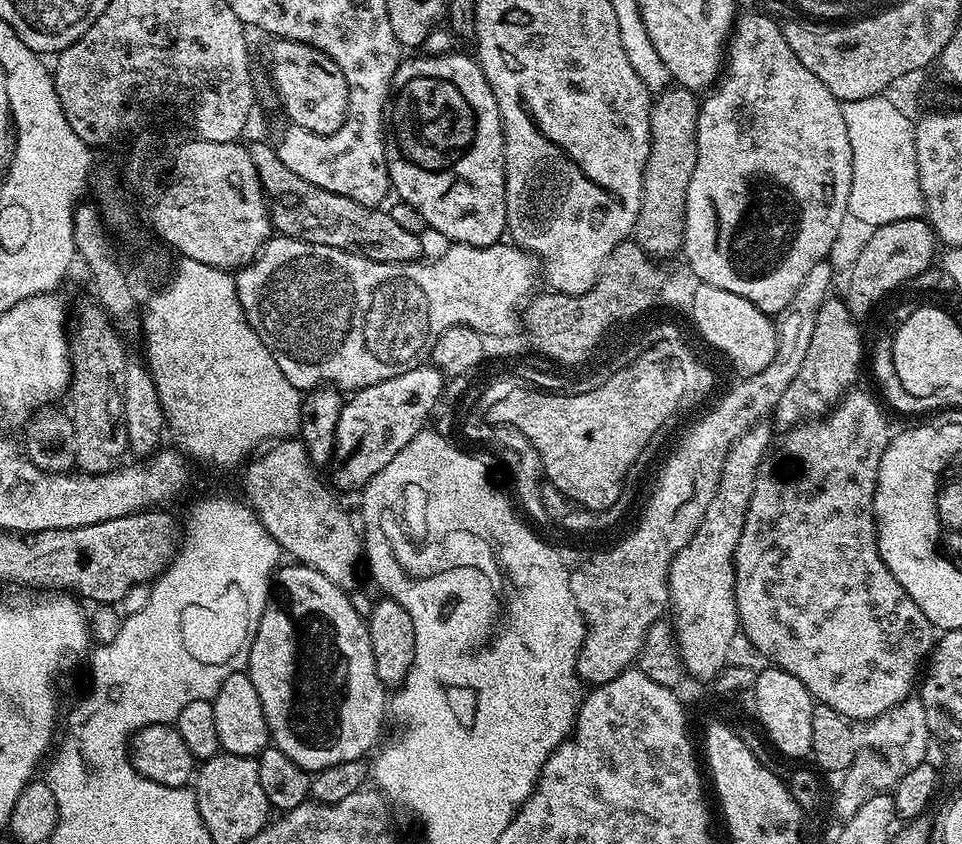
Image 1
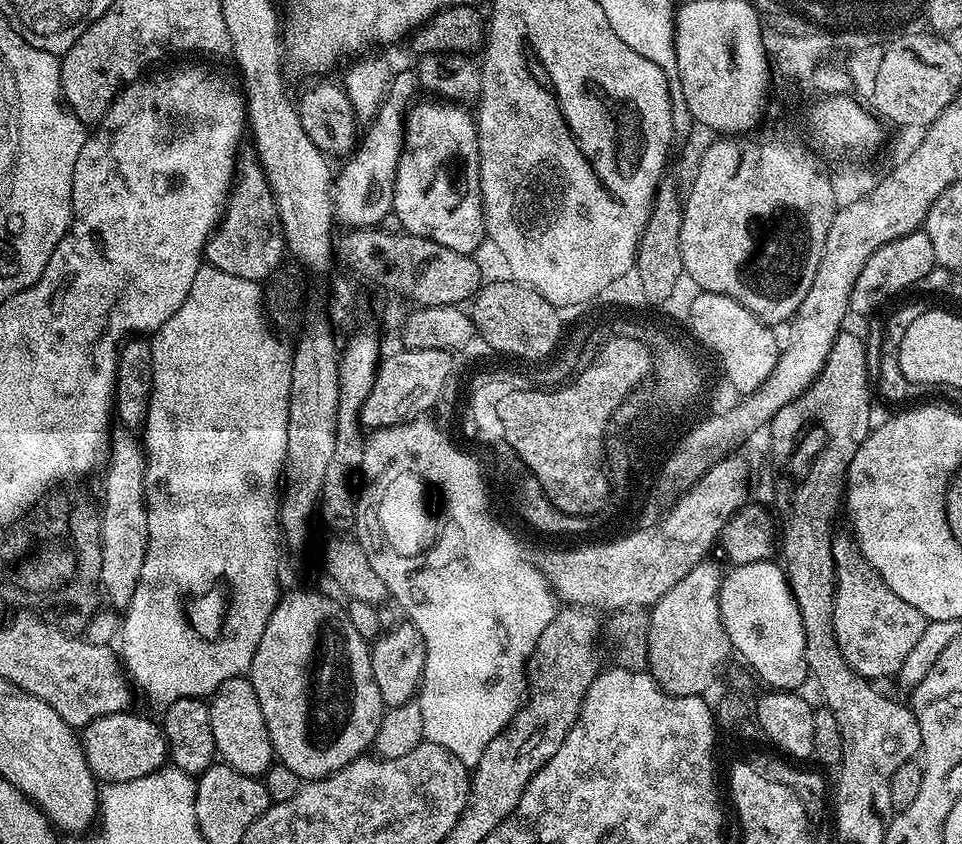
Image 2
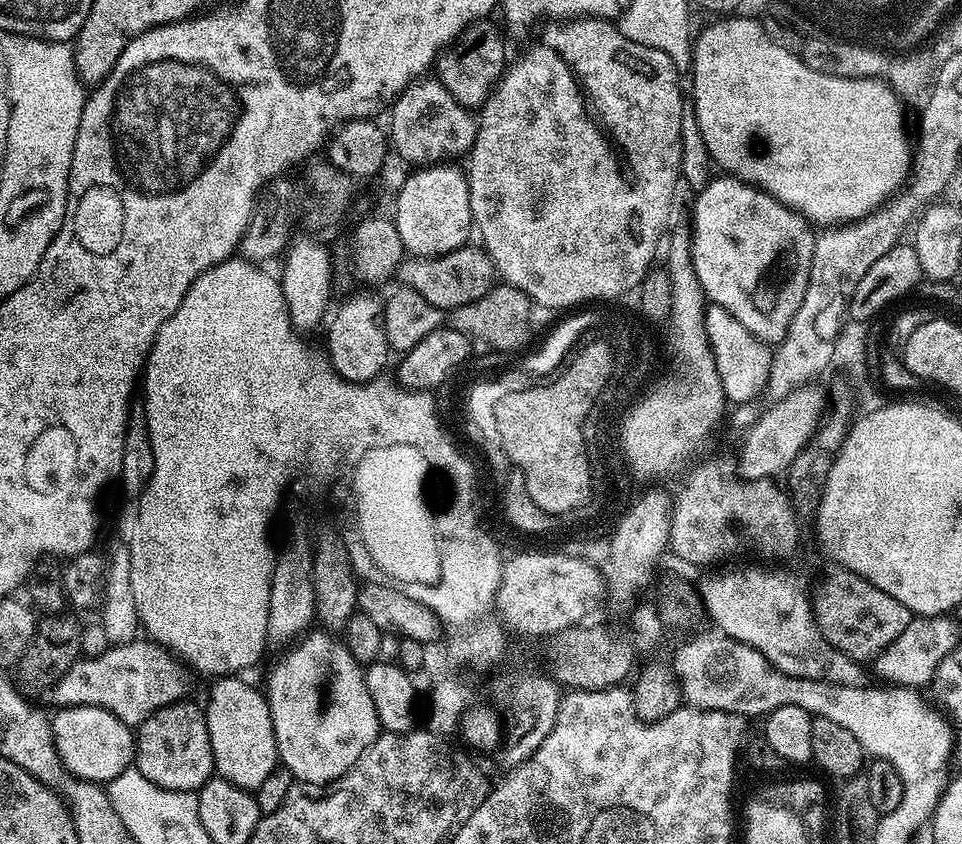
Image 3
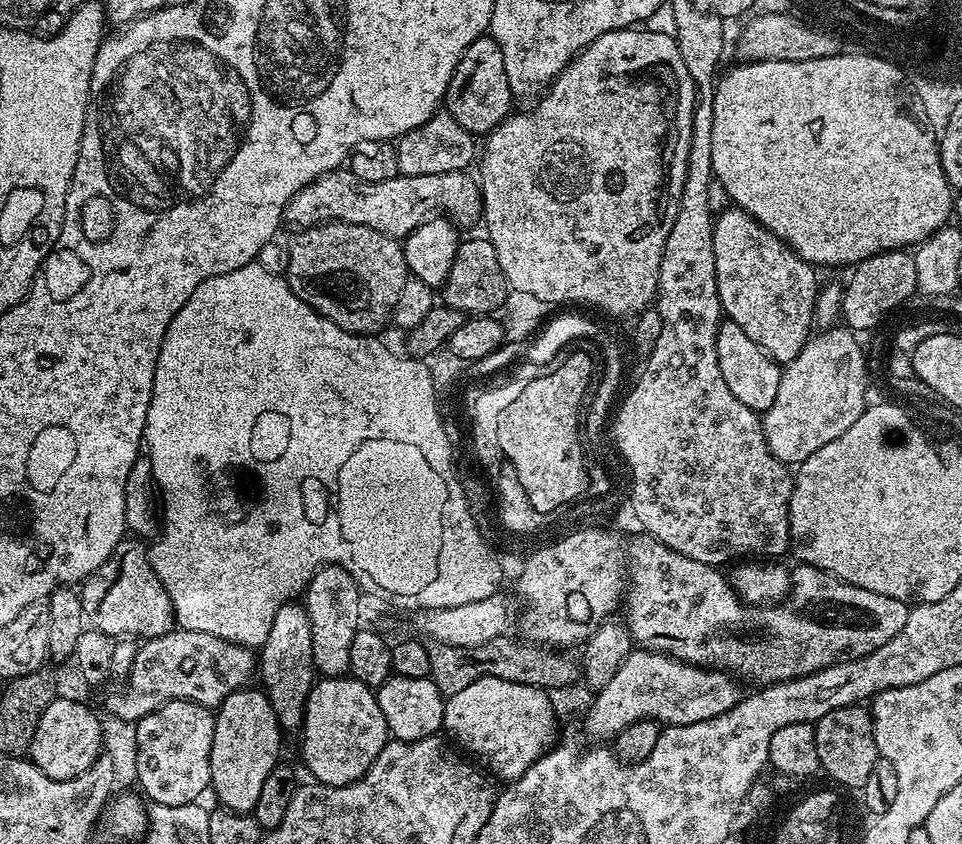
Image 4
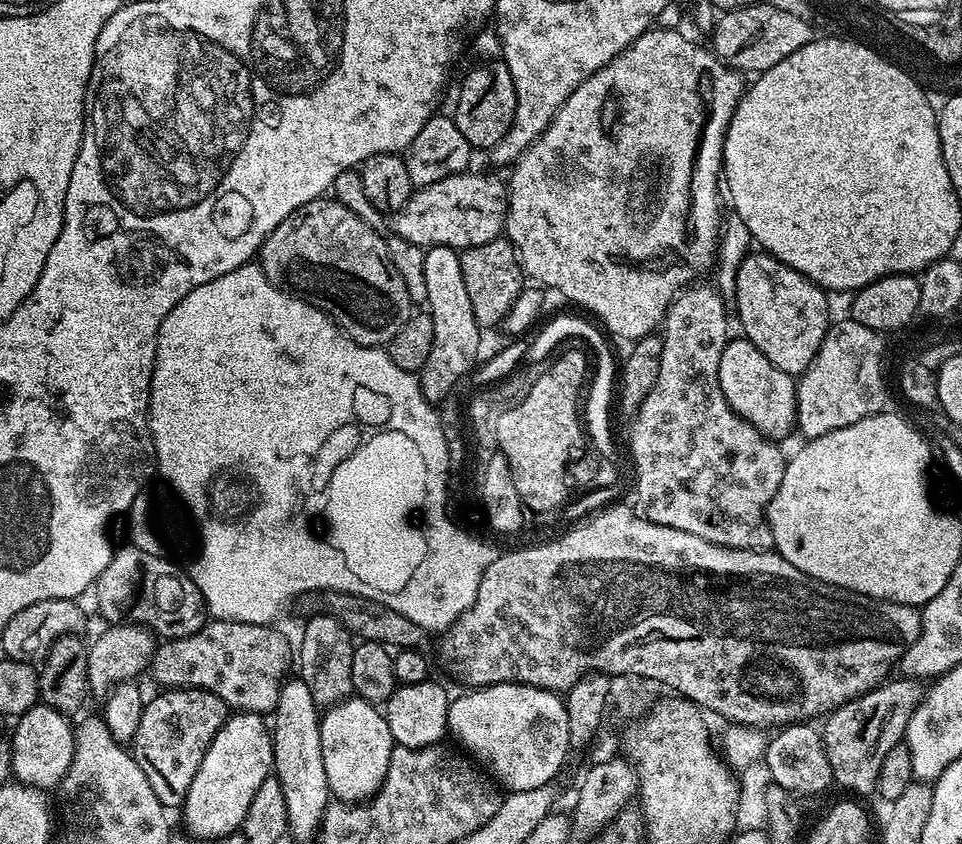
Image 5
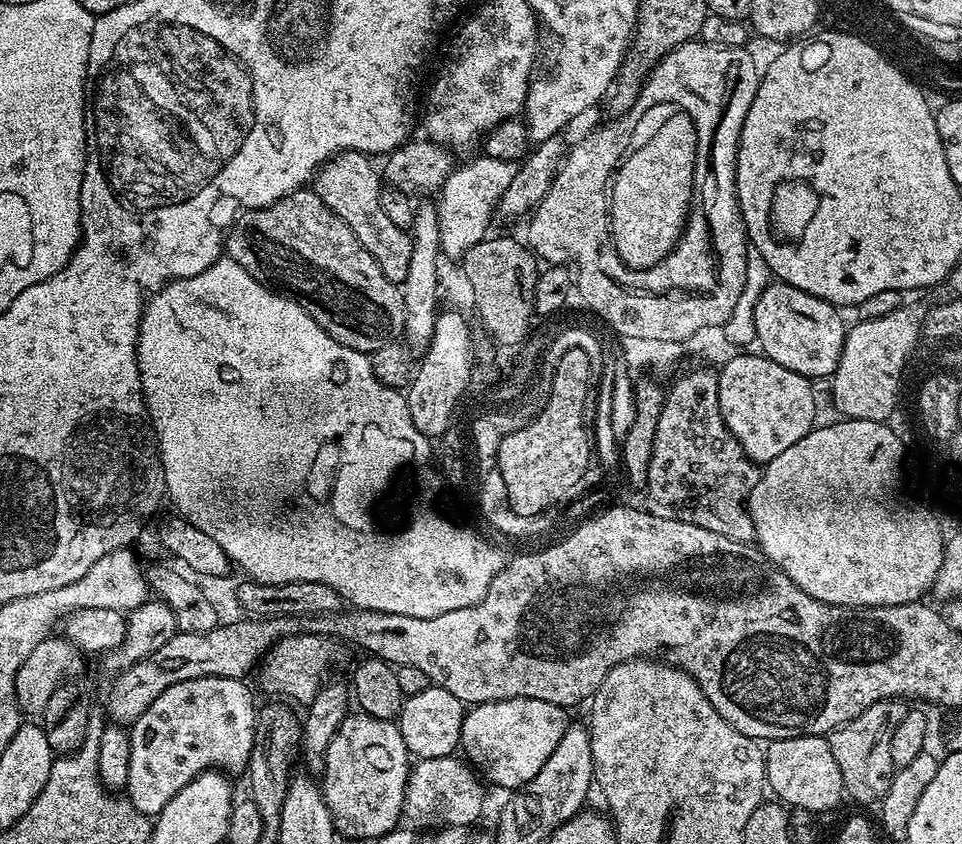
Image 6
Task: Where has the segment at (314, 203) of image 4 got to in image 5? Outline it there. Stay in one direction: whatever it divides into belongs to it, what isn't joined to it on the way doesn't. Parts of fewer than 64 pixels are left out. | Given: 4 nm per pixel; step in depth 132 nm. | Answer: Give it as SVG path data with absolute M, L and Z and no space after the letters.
M471 171L458 176L447 176L425 188L417 188L412 197L391 217L395 235L406 242L414 242L427 250L437 244L463 250L482 246L482 242L497 239L504 232L504 217L508 215L508 189L503 179L496 176L472 176Z

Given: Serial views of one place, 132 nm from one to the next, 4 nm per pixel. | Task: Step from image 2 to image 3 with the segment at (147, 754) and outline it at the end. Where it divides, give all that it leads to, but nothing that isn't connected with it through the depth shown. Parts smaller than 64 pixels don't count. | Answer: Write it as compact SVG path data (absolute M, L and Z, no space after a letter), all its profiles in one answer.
M98 706L57 707L51 713L52 733L56 749L69 772L79 780L91 780L101 786L116 782L127 768L131 769L136 755L136 738L133 729Z

